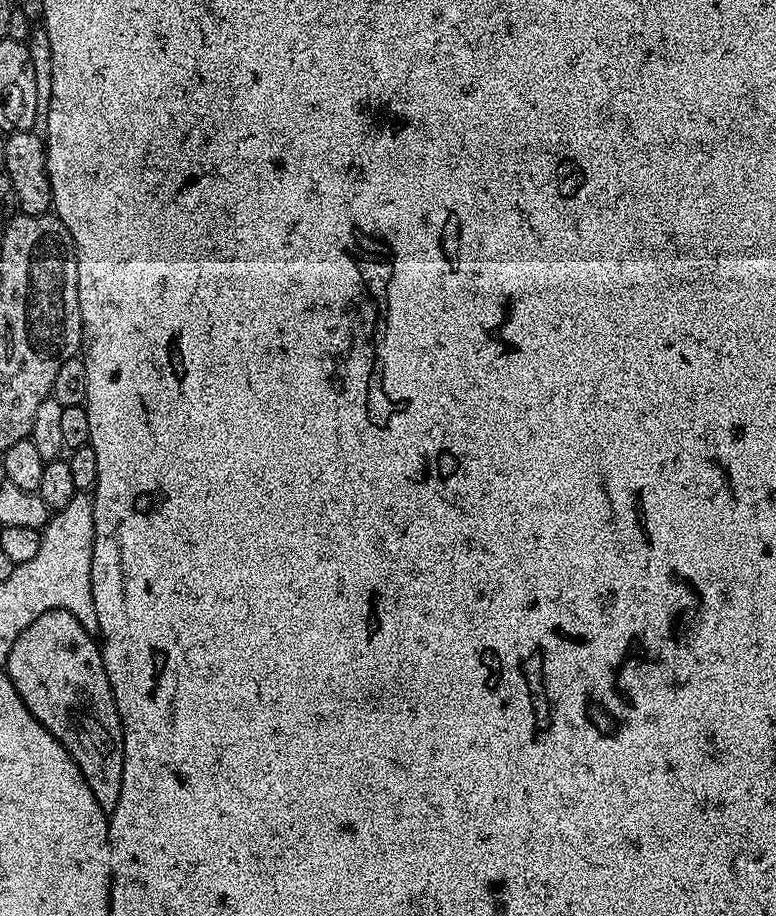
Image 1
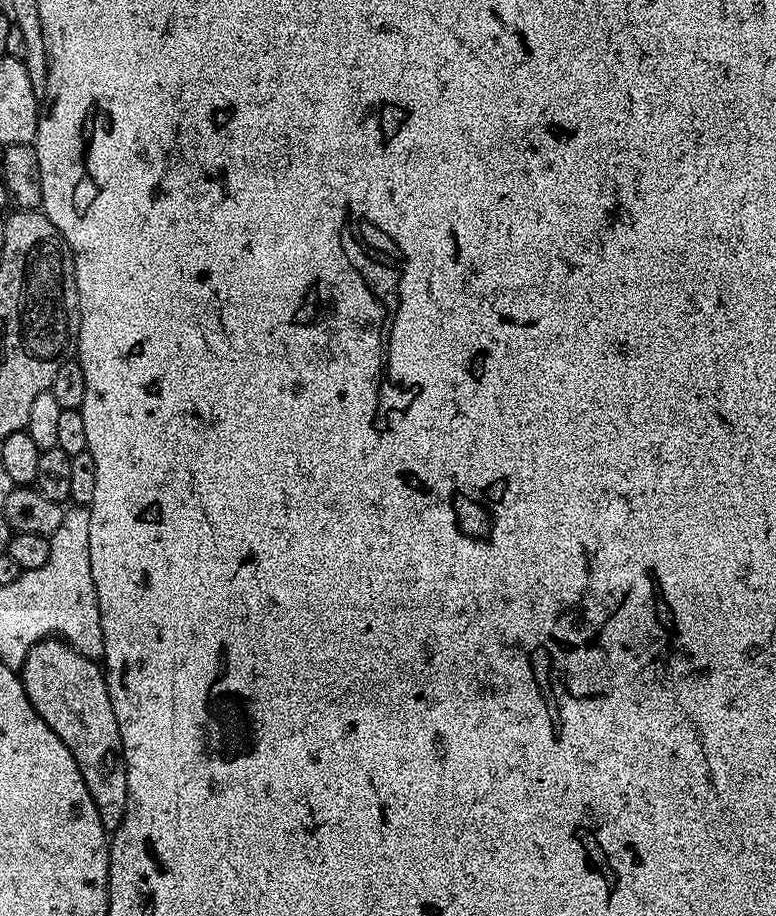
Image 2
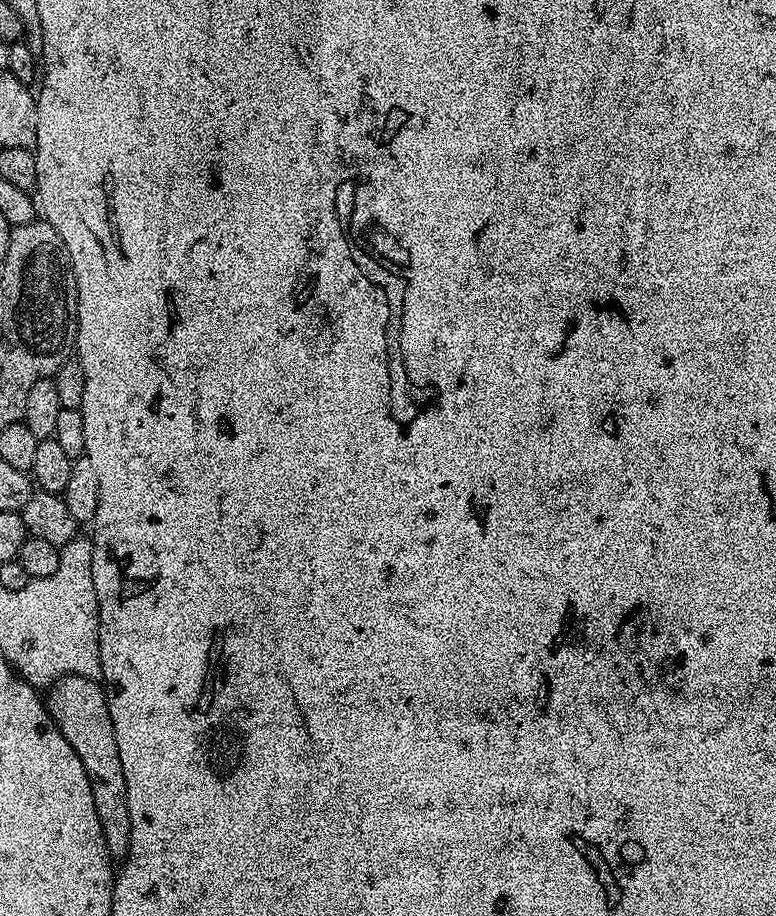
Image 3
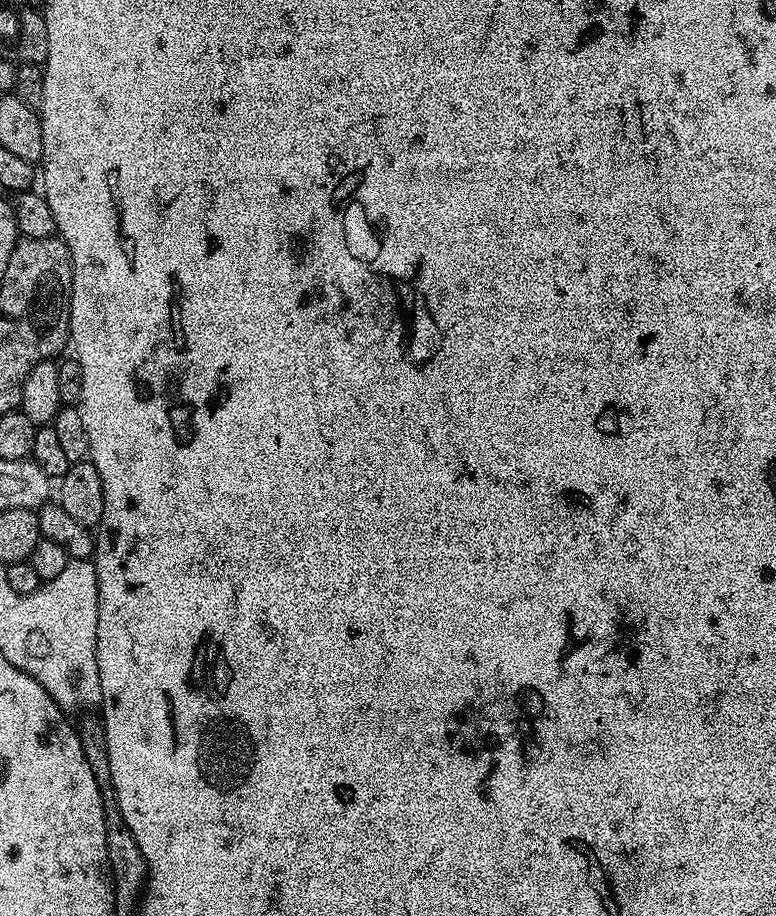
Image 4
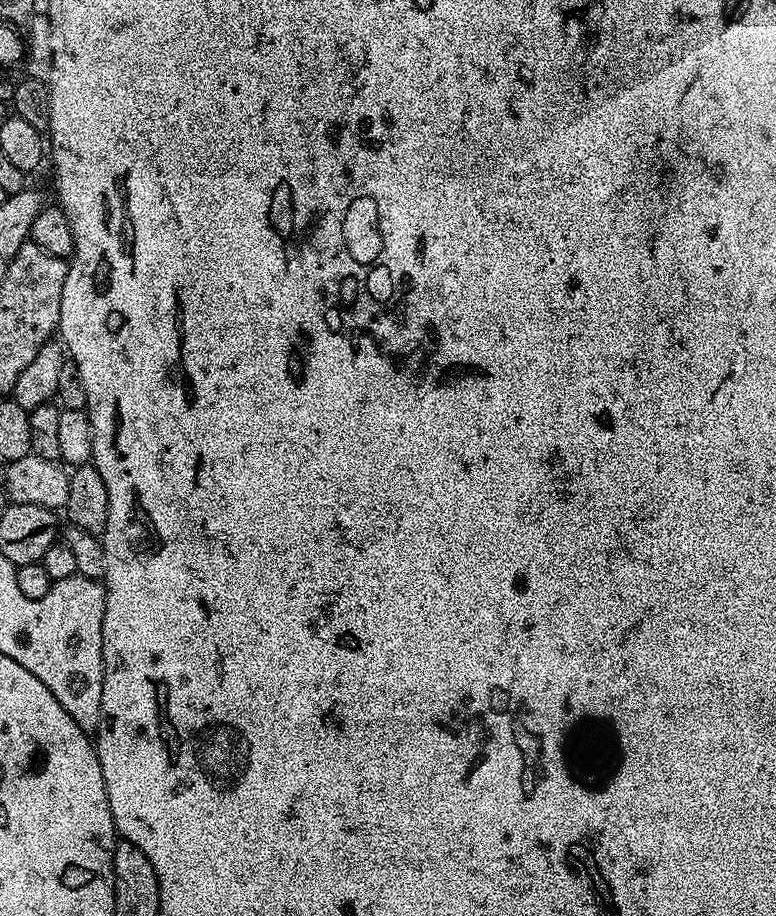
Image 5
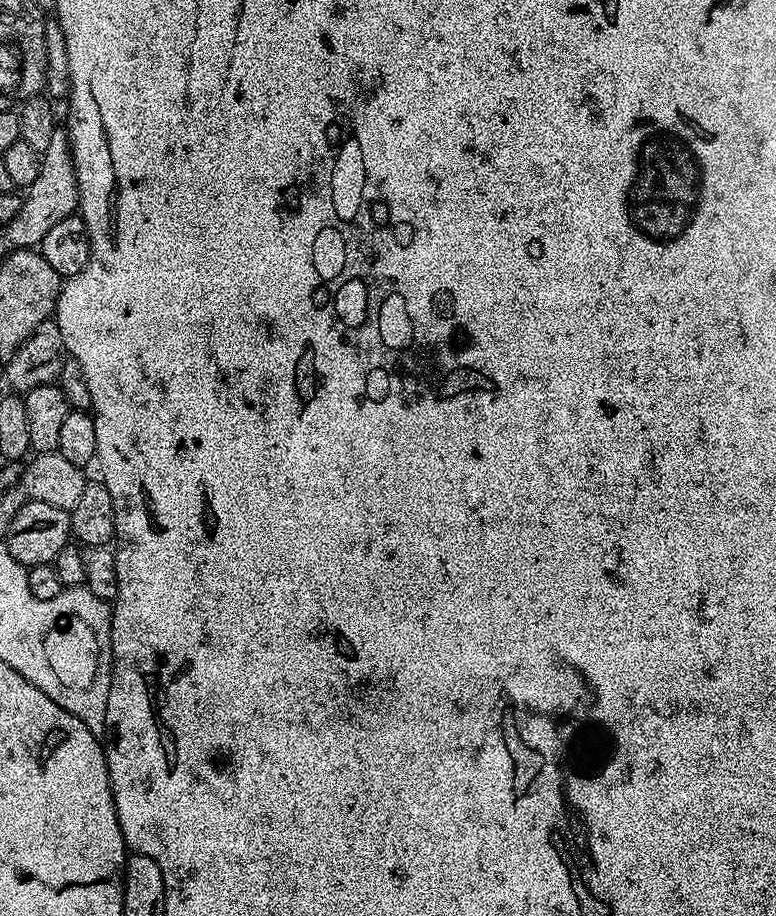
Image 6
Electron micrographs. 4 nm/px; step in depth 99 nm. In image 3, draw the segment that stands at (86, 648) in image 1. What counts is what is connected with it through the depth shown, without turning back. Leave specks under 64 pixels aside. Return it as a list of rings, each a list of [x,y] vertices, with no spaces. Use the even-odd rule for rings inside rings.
[[[64,676],[51,685],[47,692],[46,703],[52,720],[58,730],[62,730],[62,738],[74,746],[74,754],[82,758],[82,766],[94,794],[98,822],[102,822],[108,855],[113,861],[123,861],[130,846],[130,810],[126,802],[126,774],[122,774],[122,758],[118,758],[118,742],[114,738],[105,689],[97,681],[85,676]]]

